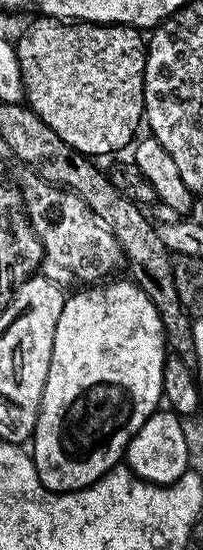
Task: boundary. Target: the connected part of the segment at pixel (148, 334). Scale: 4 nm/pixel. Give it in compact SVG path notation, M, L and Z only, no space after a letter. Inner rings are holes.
M110 279L105 283L98 283L93 287L82 287L71 292L64 303L64 311L60 311L60 323L56 323L56 339L52 343L52 359L48 367L48 379L44 383L42 406L38 412L38 422L32 438L32 446L34 445L32 456L38 478L44 488L51 489L54 493L71 493L77 489L88 487L115 468L123 460L128 443L134 438L136 431L140 431L140 427L156 412L163 400L162 376L164 375L164 363L168 356L168 346L160 323L160 315L156 311L156 307L152 307L152 299L148 299L148 295L144 295L142 288L134 284L133 280L114 280Z

